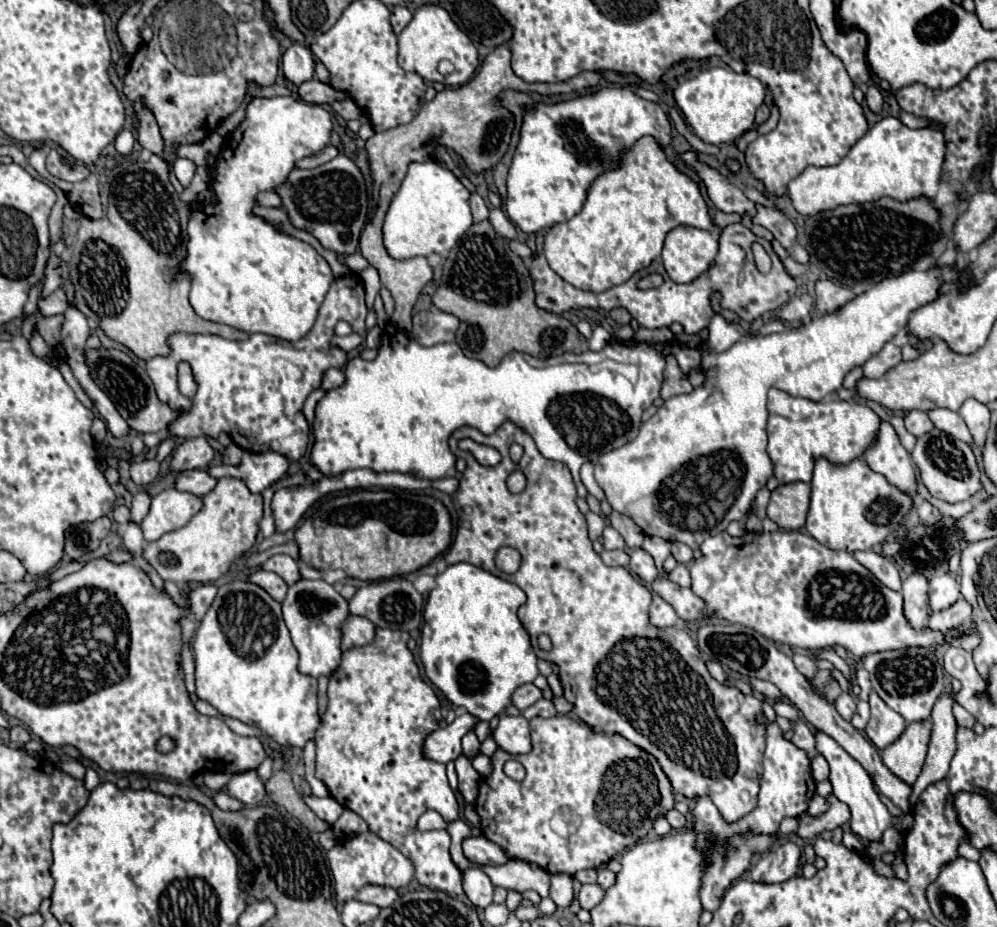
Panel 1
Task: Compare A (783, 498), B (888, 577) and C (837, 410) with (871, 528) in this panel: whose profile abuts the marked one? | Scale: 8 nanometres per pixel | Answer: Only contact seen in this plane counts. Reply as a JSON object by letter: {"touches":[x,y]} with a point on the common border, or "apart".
{"A":{"touches":[809,506]},"B":{"touches":[863,550]},"C":{"touches":[832,463]}}

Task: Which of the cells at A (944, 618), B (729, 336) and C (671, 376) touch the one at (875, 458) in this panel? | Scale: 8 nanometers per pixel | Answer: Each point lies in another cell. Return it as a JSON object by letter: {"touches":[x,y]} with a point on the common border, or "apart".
{"A":"apart","B":"apart","C":"apart"}

